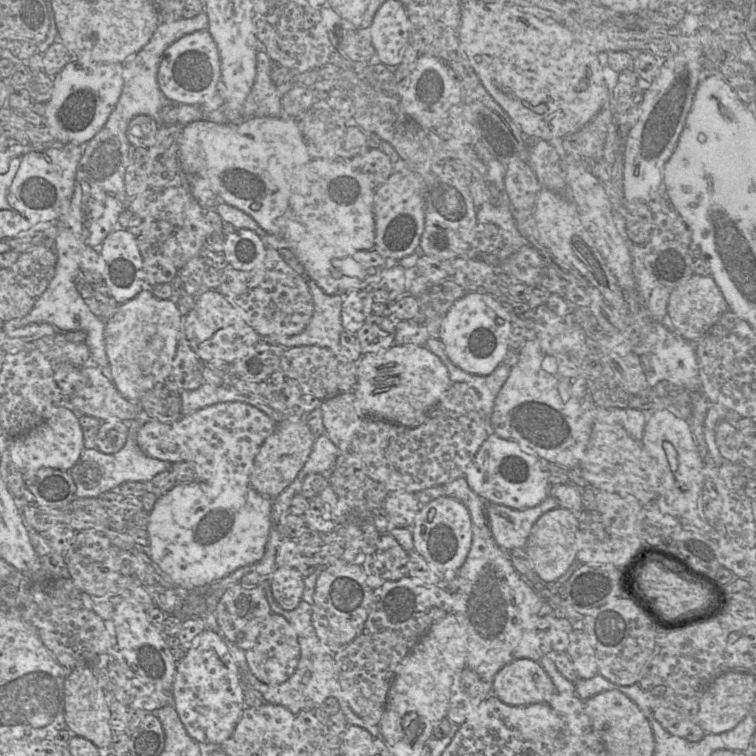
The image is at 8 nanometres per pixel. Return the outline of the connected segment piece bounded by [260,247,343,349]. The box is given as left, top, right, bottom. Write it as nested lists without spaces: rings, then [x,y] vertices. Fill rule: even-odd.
[[[289,247],[279,248],[278,251],[284,261],[306,280],[313,298],[314,312],[305,329],[299,334],[261,336],[260,342],[266,342],[270,345],[281,346],[282,348],[316,345],[329,349],[338,349],[340,333],[343,330],[341,324],[342,295],[326,294],[312,279],[307,276],[303,265]]]

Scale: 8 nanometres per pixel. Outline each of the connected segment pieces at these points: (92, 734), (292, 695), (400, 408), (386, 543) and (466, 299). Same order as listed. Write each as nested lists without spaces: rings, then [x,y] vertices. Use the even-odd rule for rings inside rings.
[[[90,666],[73,669],[65,679],[64,714],[67,729],[72,735],[90,740],[99,749],[109,749],[114,732],[110,726],[108,693],[100,686]]]
[[[318,566],[312,574],[304,577],[302,600],[293,610],[284,610],[275,601],[270,589],[269,576],[271,575],[264,576],[262,582],[259,584],[265,590],[272,613],[282,615],[293,626],[298,638],[300,659],[295,672],[288,680],[279,685],[267,685],[261,682],[249,669],[245,657],[246,651],[234,643],[228,643],[227,641],[226,643],[237,667],[247,676],[251,686],[263,695],[267,703],[284,706],[296,716],[303,710],[313,710],[321,706],[328,697],[334,697],[338,700],[340,711],[345,715],[348,725],[359,726],[368,731],[374,738],[379,737],[379,725],[371,724],[363,720],[350,708],[345,700],[334,660],[335,652],[331,651],[320,641],[312,624],[312,604],[316,580],[325,567],[326,566]]]
[[[393,344],[383,351],[367,353],[360,357],[357,380],[352,392],[356,399],[356,406],[363,415],[414,428],[425,421],[428,413],[437,405],[451,383],[447,367],[424,345]]]
[[[390,534],[380,535],[374,560],[385,581],[397,581],[408,576],[408,552]]]
[[[466,292],[447,311],[439,339],[449,360],[467,373],[488,375],[503,361],[512,330],[510,314],[488,293]]]

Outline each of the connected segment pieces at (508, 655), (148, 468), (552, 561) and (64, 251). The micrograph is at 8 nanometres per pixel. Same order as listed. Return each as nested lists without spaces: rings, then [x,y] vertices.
[[[464,477],[420,490],[414,494],[421,505],[442,496],[456,498],[467,507],[471,517],[471,547],[464,563],[457,570],[458,589],[451,593],[451,612],[466,634],[467,667],[473,670],[482,680],[492,683],[499,670],[514,660],[526,658],[539,661],[544,654],[539,646],[536,614],[543,599],[515,570],[509,552],[495,542],[486,516],[486,502],[468,486]]]
[[[136,418],[131,421],[125,421],[129,423],[128,438],[123,446],[118,452],[113,454],[105,454],[97,449],[84,449],[79,461],[71,468],[69,471],[75,486],[75,496],[76,498],[97,498],[101,494],[108,491],[115,491],[121,484],[126,482],[148,482],[152,480],[157,474],[169,470],[171,463],[167,461],[162,461],[145,455],[139,448],[137,444],[137,432],[141,427],[142,423],[146,418]]]
[[[562,507],[545,512],[535,522],[525,551],[534,571],[544,583],[558,580],[576,561],[577,529],[577,514]]]
[[[205,12],[190,19],[161,20],[149,42],[124,64],[124,83],[119,100],[104,126],[85,144],[77,166],[74,193],[68,209],[57,222],[54,276],[26,316],[4,322],[2,330],[8,336],[40,339],[46,335],[84,331],[85,343],[91,352],[90,362],[99,368],[109,368],[111,373],[105,346],[106,321],[94,315],[79,294],[76,288],[78,267],[81,277],[90,284],[104,283],[104,262],[99,254],[99,246],[118,227],[118,217],[128,202],[124,185],[125,171],[130,164],[130,143],[126,136],[128,124],[140,114],[160,121],[160,112],[169,104],[157,82],[158,66],[165,50],[182,36],[207,28],[208,17]]]

